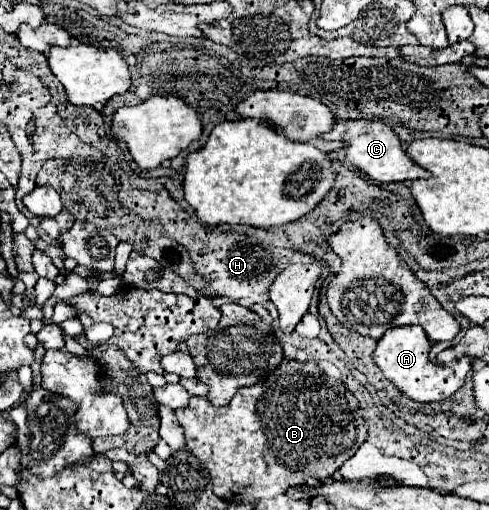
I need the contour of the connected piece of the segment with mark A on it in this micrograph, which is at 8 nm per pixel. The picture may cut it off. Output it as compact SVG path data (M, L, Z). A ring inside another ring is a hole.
M421 325L391 327L389 331L385 331L381 341L377 343L373 359L381 367L383 375L389 381L393 381L411 399L421 403L443 401L463 387L469 371L473 369L473 359L461 357L459 361L453 361L451 365L437 365L429 361L429 349L431 349L431 343Z

